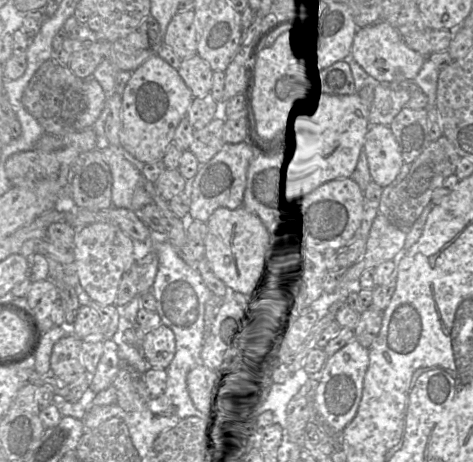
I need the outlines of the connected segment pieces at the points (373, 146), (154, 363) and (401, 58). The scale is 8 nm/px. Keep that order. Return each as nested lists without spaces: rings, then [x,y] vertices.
[[[371,126],[363,148],[367,155],[372,181],[381,187],[391,184],[405,163],[390,127]]]
[[[165,325],[146,332],[142,340],[141,352],[149,367],[166,370],[174,358],[175,351],[175,335]]]
[[[379,23],[358,29],[351,55],[371,77],[379,82],[414,79],[427,60],[426,56],[412,50],[400,32],[388,23]]]

